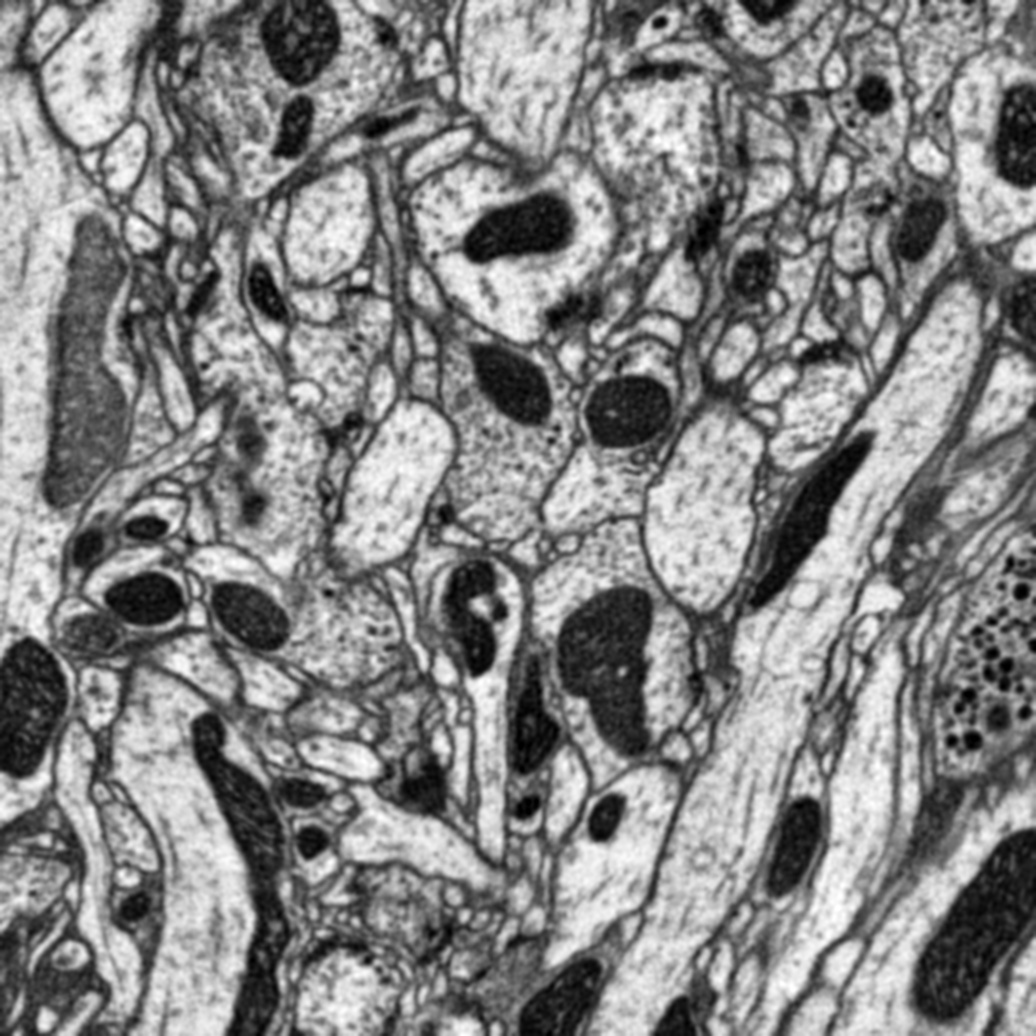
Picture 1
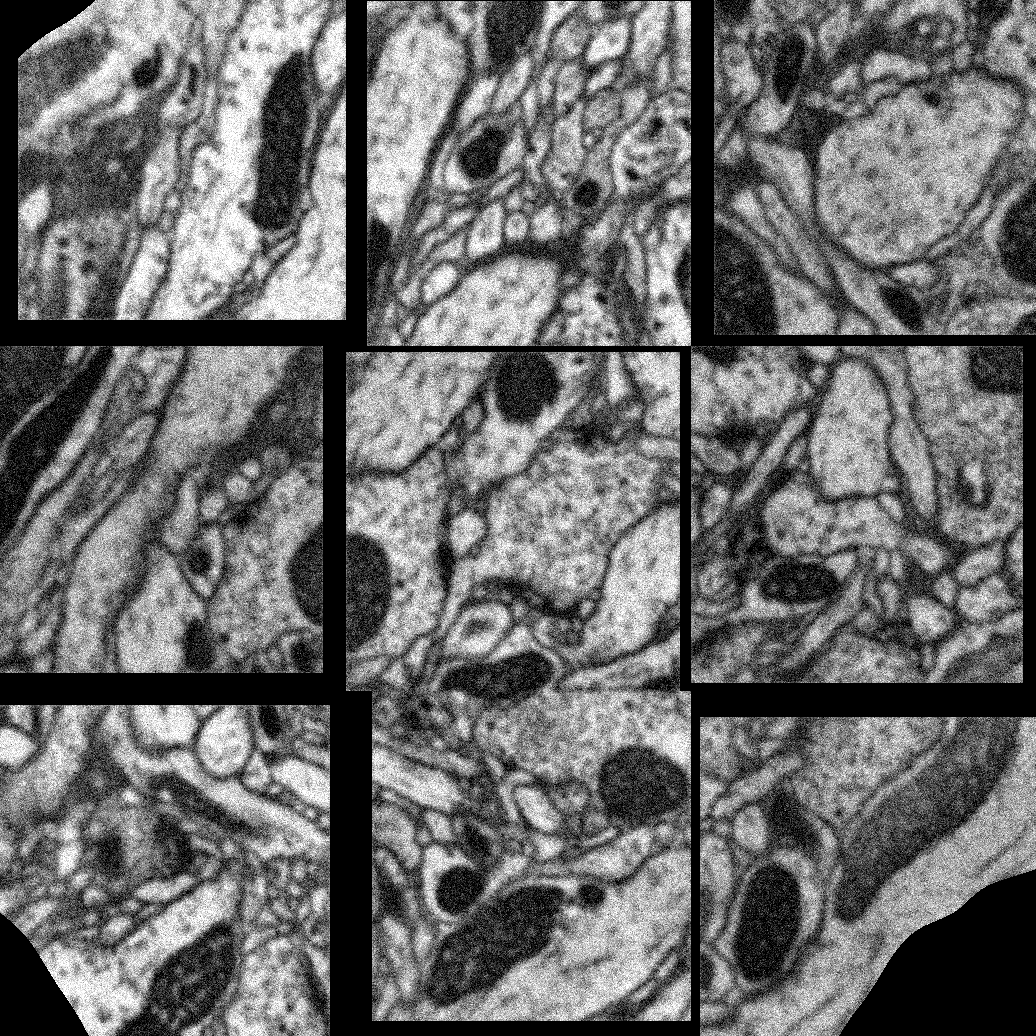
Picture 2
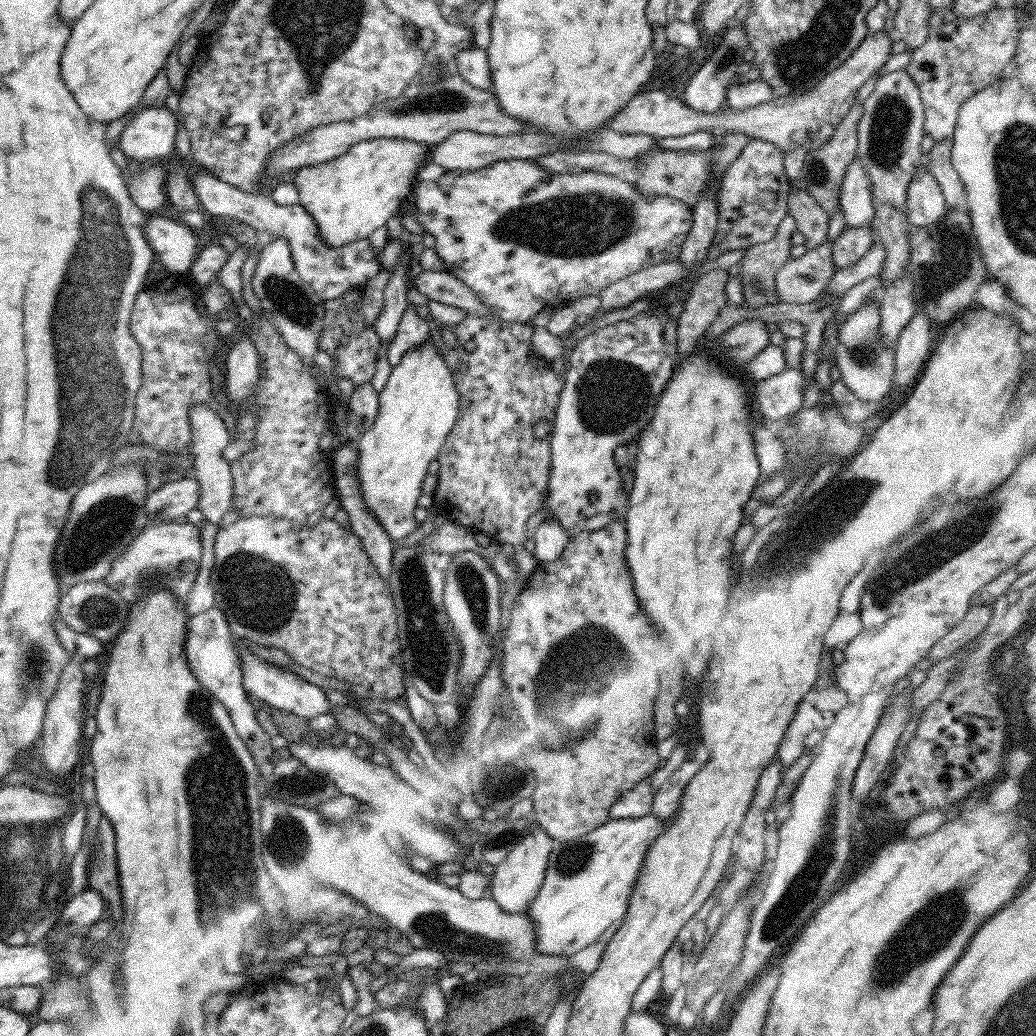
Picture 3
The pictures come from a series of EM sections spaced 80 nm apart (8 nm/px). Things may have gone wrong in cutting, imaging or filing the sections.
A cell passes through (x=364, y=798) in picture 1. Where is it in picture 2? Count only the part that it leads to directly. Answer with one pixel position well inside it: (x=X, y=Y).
(x=261, y=826)

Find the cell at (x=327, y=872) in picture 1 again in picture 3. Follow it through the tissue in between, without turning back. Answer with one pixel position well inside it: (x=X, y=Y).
(x=291, y=841)

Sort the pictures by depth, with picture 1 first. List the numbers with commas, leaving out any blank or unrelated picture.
1, 3, 2

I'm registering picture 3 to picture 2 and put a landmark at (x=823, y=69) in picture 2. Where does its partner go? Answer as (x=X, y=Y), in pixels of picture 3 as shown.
(x=708, y=26)

